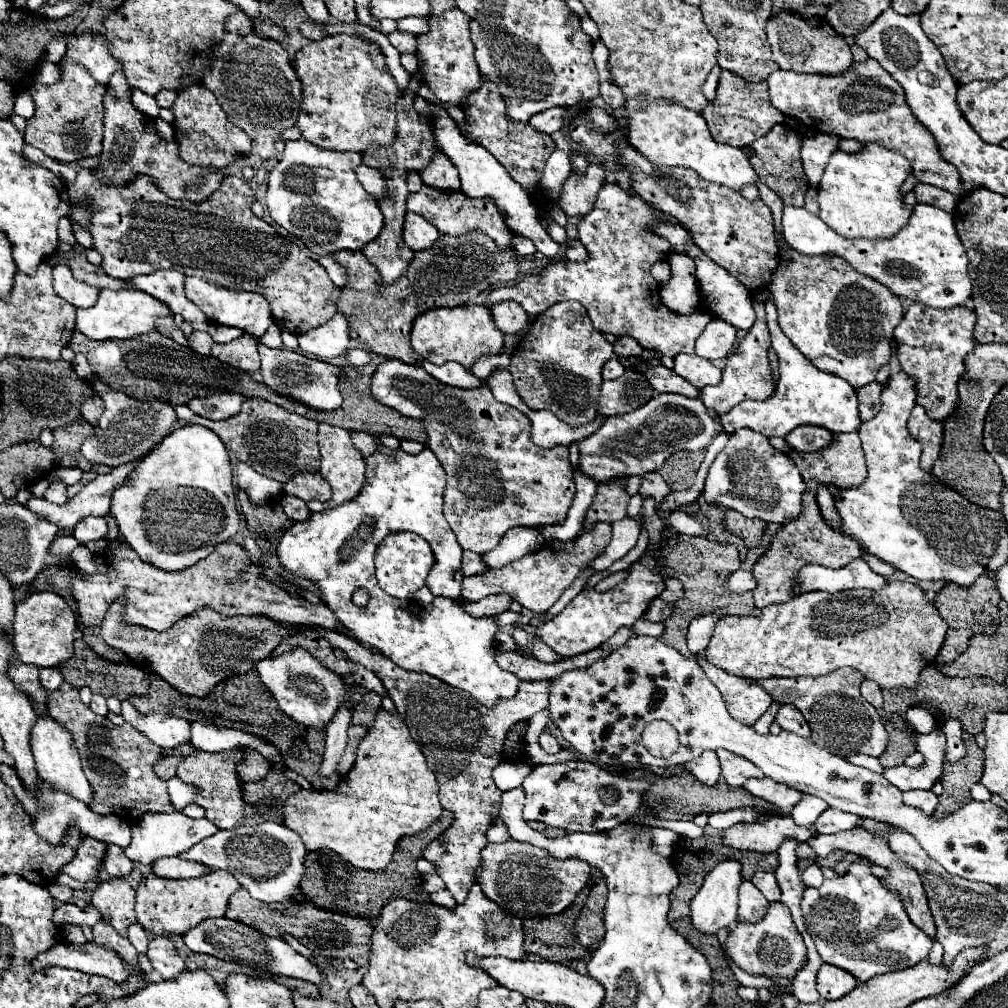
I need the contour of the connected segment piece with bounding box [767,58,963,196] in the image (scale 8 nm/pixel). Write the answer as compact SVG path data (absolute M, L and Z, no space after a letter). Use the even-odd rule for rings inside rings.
M869 58L865 62L853 62L853 68L845 72L845 76L801 76L777 70L769 74L767 84L773 106L783 114L801 120L809 130L833 132L841 138L855 138L865 144L873 142L883 148L893 148L909 160L913 178L961 196L963 180L957 168L943 160L933 134L917 122L905 102L901 84L885 68L881 68L877 60Z

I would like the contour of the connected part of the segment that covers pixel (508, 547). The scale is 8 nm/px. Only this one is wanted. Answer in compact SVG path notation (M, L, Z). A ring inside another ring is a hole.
M515 526L497 544L497 548L483 554L483 562L489 570L503 568L505 564L519 560L531 552L537 550L537 544L541 544L545 538L539 532L539 528L527 528L527 526Z

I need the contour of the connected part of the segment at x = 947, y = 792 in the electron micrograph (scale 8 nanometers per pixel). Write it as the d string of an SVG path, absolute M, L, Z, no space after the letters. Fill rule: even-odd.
M963 732L963 742L967 748L967 754L957 762L943 762L943 794L939 796L939 804L935 808L937 818L945 818L951 812L963 808L967 802L971 802L969 788L981 780L983 772L983 750L977 746L975 738L969 732Z

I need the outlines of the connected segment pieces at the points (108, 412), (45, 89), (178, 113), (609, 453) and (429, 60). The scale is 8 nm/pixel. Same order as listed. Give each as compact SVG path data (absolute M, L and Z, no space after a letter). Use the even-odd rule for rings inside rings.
M113 388L99 392L99 396L105 402L105 412L99 418L95 434L89 440L85 440L81 448L83 456L93 464L119 466L119 464L135 462L143 458L147 452L151 452L151 448L159 444L177 424L175 406L167 400L161 400L161 398L137 400Z
M65 64L63 80L53 84L53 86L43 86L35 84L31 88L31 94L35 98L35 116L27 120L27 130L25 130L25 142L33 144L35 148L43 150L49 158L63 160L63 162L75 162L87 156L101 156L101 142L103 142L103 94L107 88L101 88L85 68L79 64Z
M193 84L177 94L177 100L173 104L173 114L175 114L175 142L179 146L181 158L191 164L191 166L211 166L225 170L233 162L247 158L251 152L251 138L237 126L229 124L225 112L217 104L217 98L211 90L207 90L201 84Z
M655 394L643 408L605 418L595 434L581 440L579 468L587 476L597 478L597 482L609 482L617 476L643 476L659 470L663 462L679 450L705 450L715 436L715 424L715 416L705 408L705 404L701 404L699 398Z
M453 8L439 16L429 16L427 24L429 30L417 36L417 52L415 52L423 74L423 82L441 104L465 106L469 96L483 84L479 68L473 58L475 48L469 38L469 16L465 16L459 8Z

